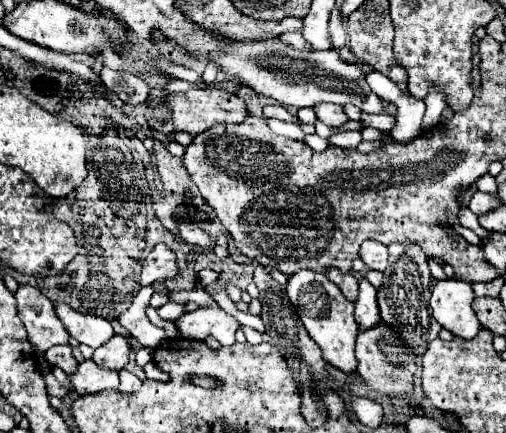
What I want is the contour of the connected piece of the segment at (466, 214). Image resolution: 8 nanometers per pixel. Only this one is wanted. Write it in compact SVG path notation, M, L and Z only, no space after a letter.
M463 206L460 209L458 219L462 226L473 230L481 239L487 237L490 233L485 230L478 222L477 215L475 215L471 210Z

